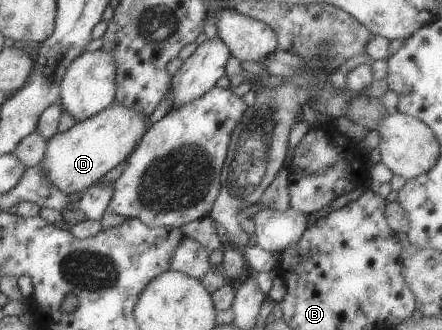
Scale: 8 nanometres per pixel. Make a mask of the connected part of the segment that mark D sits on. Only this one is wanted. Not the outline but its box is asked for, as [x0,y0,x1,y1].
[39,102,148,196]

